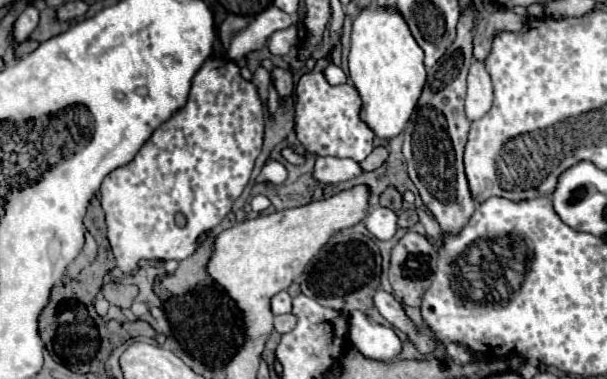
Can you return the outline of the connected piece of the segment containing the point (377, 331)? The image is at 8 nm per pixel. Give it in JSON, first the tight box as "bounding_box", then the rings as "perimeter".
{"bounding_box":[349,310,401,362],"perimeter":[[[359,310],[349,314],[349,340],[365,358],[371,360],[389,362],[401,352],[401,340],[397,334],[391,328],[371,322]]]}

